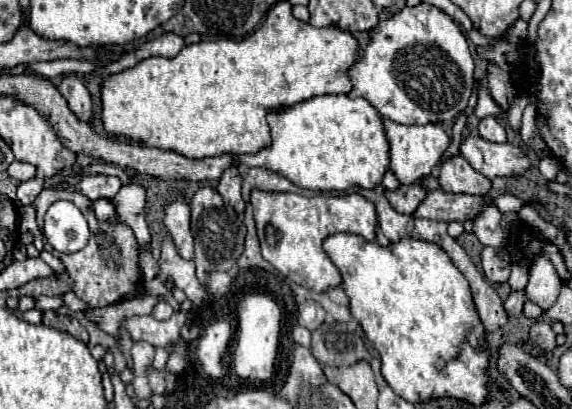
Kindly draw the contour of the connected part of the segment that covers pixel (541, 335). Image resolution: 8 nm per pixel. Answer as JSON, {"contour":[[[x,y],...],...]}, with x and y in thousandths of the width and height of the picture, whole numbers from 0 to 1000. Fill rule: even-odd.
{"contour":[[[941,785],[927,804],[927,834],[944,853],[944,858],[965,858],[972,848],[972,814],[965,809],[962,790]]]}

